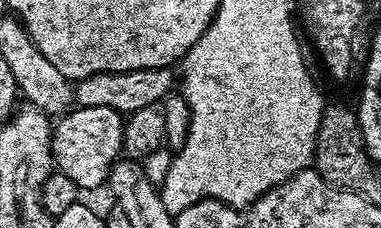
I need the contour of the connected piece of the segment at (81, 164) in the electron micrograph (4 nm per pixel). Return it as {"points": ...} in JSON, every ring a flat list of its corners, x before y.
{"points":[[80,105,62,114,51,131,51,159,58,172,69,175,80,191,102,186,111,167,123,153,124,114,113,107,85,107]]}

